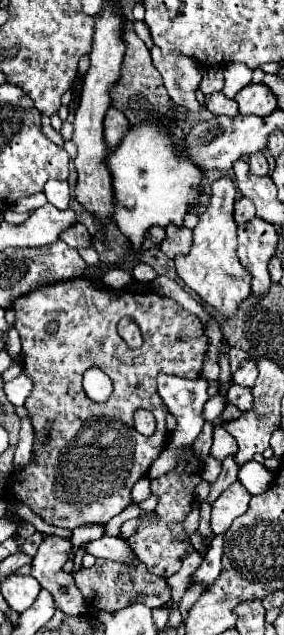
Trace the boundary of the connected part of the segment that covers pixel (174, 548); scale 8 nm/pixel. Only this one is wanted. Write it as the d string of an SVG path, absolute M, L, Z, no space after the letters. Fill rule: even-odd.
M186 447L184 453L178 457L178 465L156 479L150 479L150 491L158 497L158 505L154 509L156 521L140 521L136 533L128 539L130 547L134 549L136 557L146 565L148 573L158 577L170 577L182 567L182 559L188 557L194 547L186 537L182 523L186 513L190 513L194 503L194 489L200 483L200 457L192 453L192 447Z

